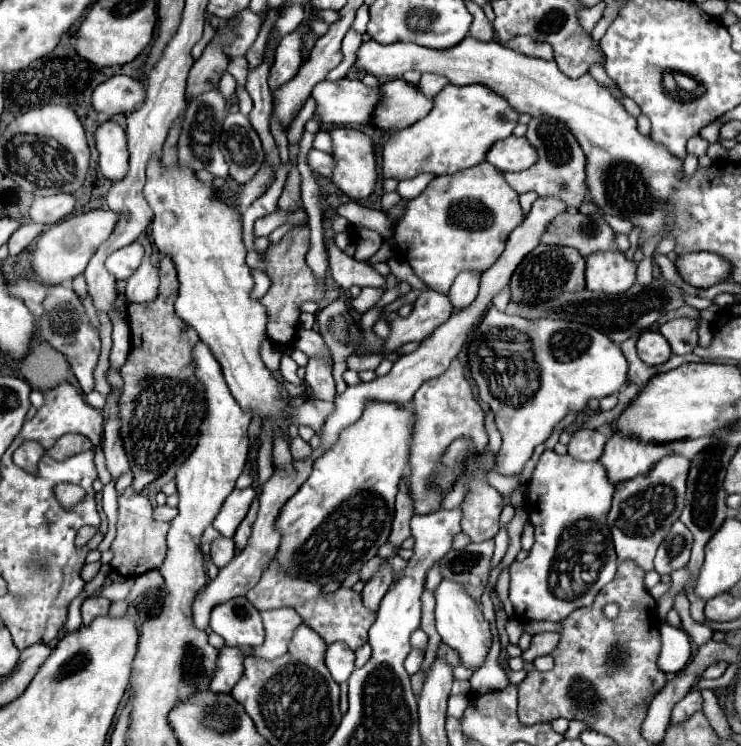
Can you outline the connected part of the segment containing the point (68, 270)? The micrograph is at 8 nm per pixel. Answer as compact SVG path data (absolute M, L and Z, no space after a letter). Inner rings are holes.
M93 209L93 211L81 213L75 217L67 217L51 225L47 231L43 231L37 237L37 245L33 249L33 259L31 259L31 269L35 271L39 281L45 285L69 283L71 279L75 279L79 273L85 271L93 253L99 249L103 241L109 239L115 223L117 223L117 213Z

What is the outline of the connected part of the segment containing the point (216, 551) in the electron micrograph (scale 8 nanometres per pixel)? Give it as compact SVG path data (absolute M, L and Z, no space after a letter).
M217 537L217 539L211 543L211 559L215 561L217 567L227 565L233 557L235 557L235 543L233 543L233 539Z

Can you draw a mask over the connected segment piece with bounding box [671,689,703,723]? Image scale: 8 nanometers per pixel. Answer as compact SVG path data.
M691 689L675 707L673 707L673 713L671 713L671 721L673 723L681 723L685 721L687 717L691 717L695 711L701 711L701 693L699 689Z

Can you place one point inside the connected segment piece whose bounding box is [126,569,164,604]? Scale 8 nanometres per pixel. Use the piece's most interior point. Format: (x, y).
(152, 579)

